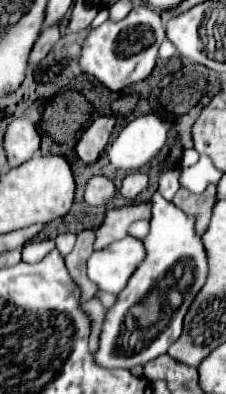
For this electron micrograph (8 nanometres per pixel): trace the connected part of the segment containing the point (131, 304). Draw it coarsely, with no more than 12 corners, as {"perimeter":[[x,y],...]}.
{"perimeter":[[152,195],[146,261],[108,309],[102,367],[166,353],[206,283],[194,215]]}

